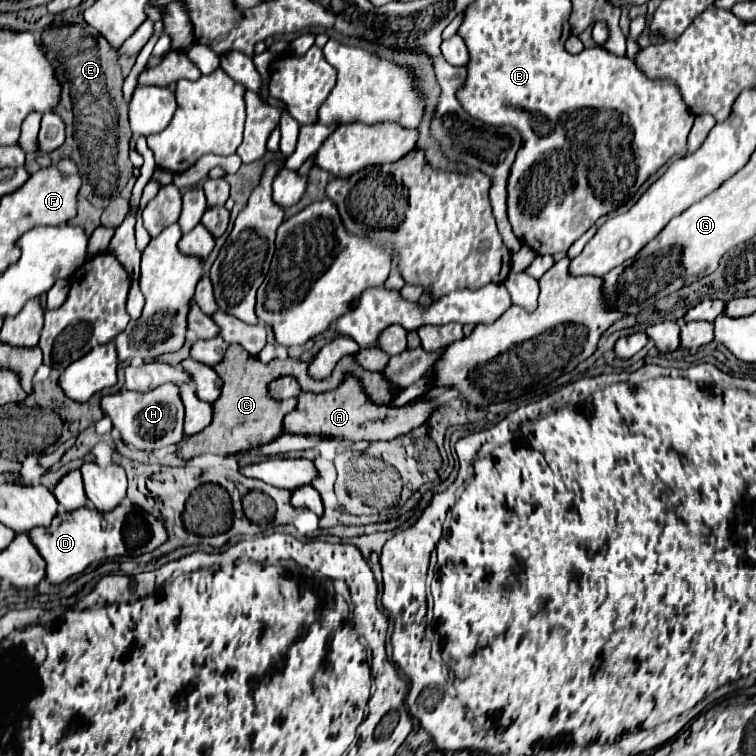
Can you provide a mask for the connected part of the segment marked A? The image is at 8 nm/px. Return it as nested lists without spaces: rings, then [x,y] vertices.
[[[347,378],[339,388],[315,394],[315,392],[301,392],[297,396],[299,404],[297,408],[285,416],[283,420],[283,432],[285,434],[303,434],[303,436],[325,436],[325,438],[337,438],[337,440],[395,440],[413,428],[421,426],[429,414],[437,408],[435,404],[427,402],[411,402],[401,408],[393,406],[379,406],[373,404],[357,378]]]

